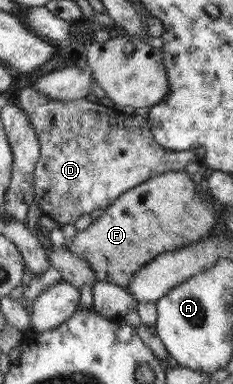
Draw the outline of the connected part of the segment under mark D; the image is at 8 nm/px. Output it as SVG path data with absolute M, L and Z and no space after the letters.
M30 86L21 89L19 93L19 107L23 109L25 114L27 114L27 118L31 120L31 124L33 124L33 128L35 128L35 132L37 132L39 144L41 144L41 157L39 157L35 171L33 171L33 184L35 184L35 201L33 201L33 203L38 205L43 215L51 217L51 219L54 219L54 221L61 227L68 223L73 225L75 221L77 221L81 215L85 215L85 213L90 214L92 211L95 211L95 209L109 207L109 205L113 203L113 200L117 199L117 197L125 193L125 191L155 177L156 175L161 175L167 172L184 171L189 163L196 161L194 150L173 151L172 149L161 147L161 144L157 143L155 138L153 138L147 118L132 113L129 110L114 107L105 101L91 102L88 101L86 97L67 101L51 100L51 98L43 96L39 90L35 90L33 86Z

